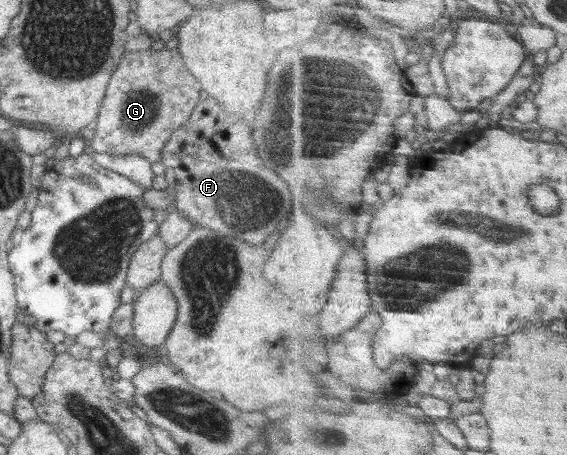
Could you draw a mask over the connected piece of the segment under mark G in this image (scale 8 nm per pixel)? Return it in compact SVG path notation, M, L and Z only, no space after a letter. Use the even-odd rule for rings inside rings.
M152 48L144 51L125 52L121 62L113 71L108 82L105 96L102 98L99 114L94 121L95 134L87 143L89 149L96 153L110 155L141 155L151 164L161 161L162 148L170 136L178 129L192 113L200 100L200 82L186 69L181 53L177 49Z

